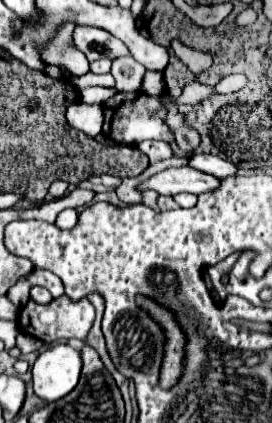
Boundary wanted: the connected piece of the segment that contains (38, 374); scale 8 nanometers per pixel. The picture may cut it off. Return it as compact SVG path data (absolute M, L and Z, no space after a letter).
M59 342L39 354L31 372L35 394L45 402L55 402L75 388L81 372L81 356L69 344Z

